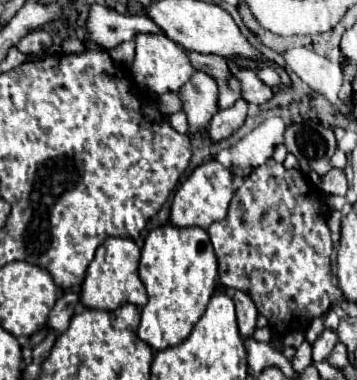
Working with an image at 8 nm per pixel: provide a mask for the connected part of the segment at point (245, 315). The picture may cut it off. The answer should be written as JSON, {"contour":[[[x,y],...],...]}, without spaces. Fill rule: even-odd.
{"contour":[[[233,290],[231,298],[235,302],[241,336],[251,336],[255,330],[255,322],[257,322],[257,308],[253,300],[247,296],[247,292],[241,292],[241,290]]]}

